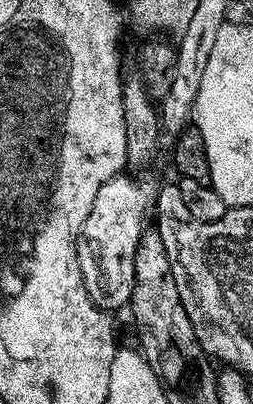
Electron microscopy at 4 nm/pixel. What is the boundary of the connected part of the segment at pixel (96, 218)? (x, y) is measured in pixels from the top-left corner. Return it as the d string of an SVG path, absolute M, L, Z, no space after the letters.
M113 176L103 186L99 186L99 194L95 194L95 202L91 202L91 214L87 214L87 222L83 222L77 237L77 257L79 270L85 283L87 294L96 308L107 313L116 313L116 308L125 308L129 303L135 282L135 250L139 250L141 236L147 231L151 213L157 202L158 181L148 180L145 176Z

